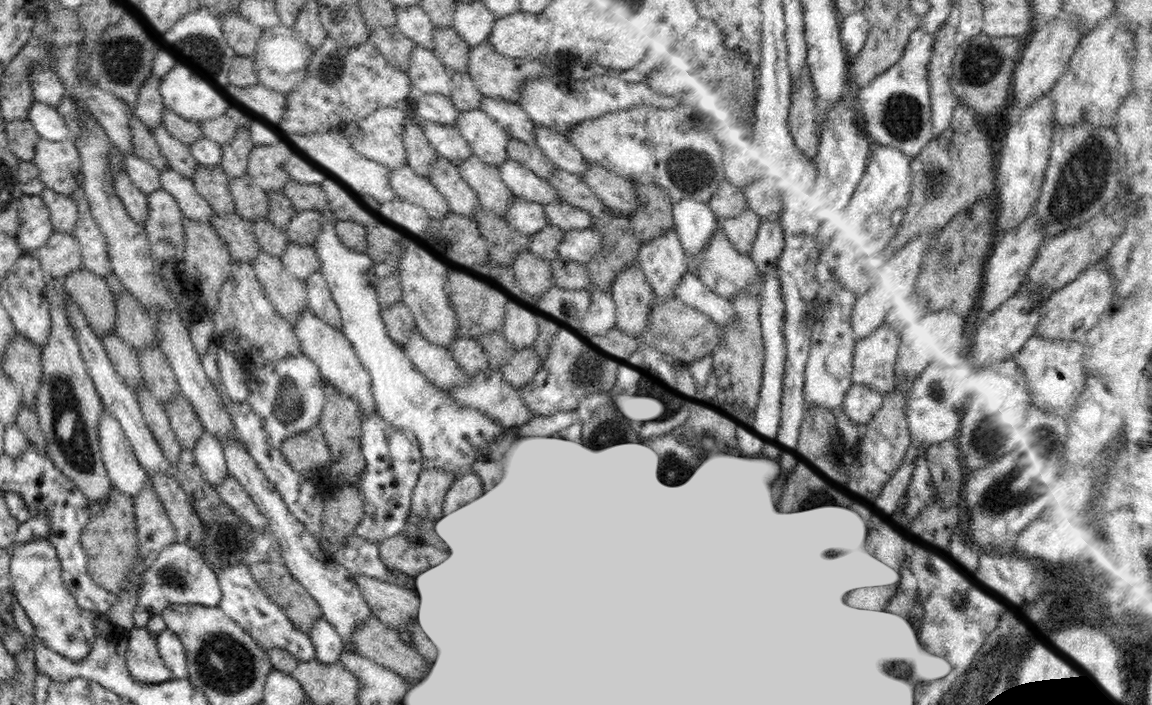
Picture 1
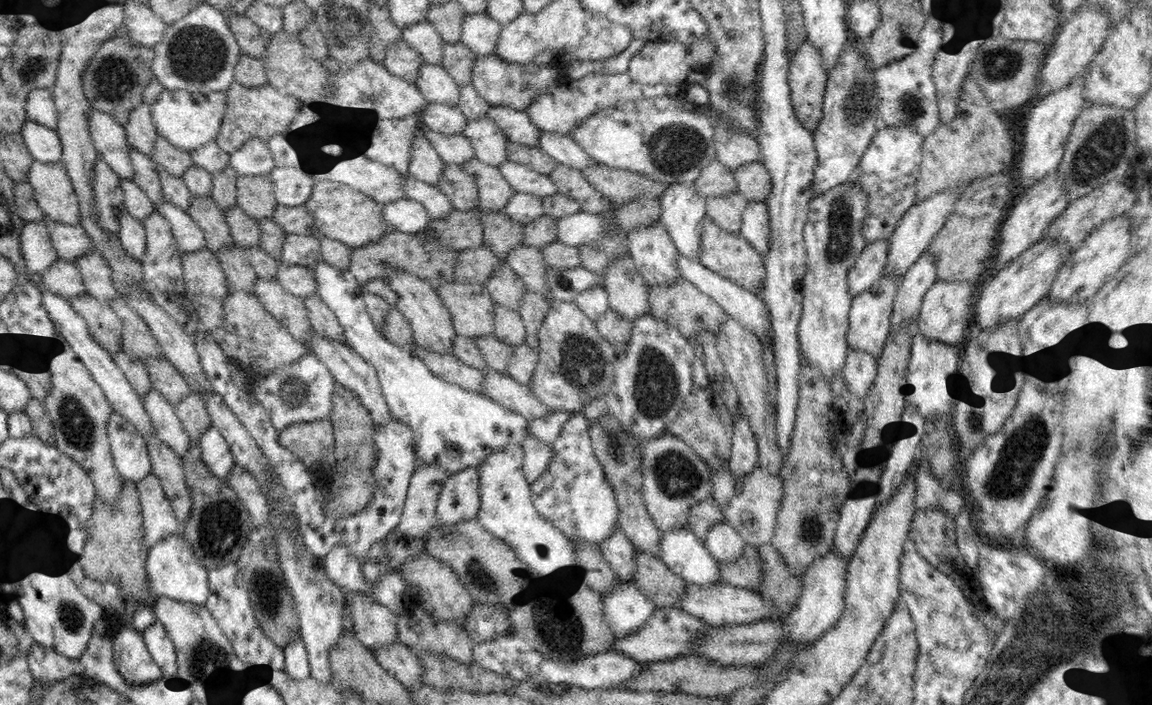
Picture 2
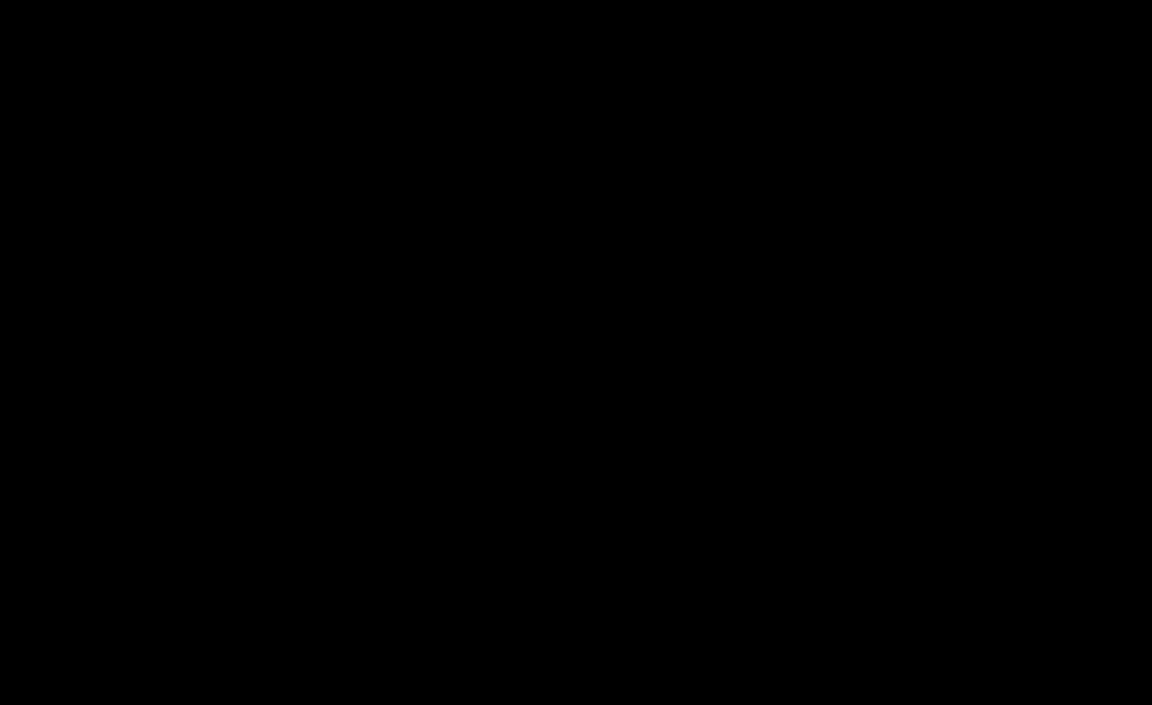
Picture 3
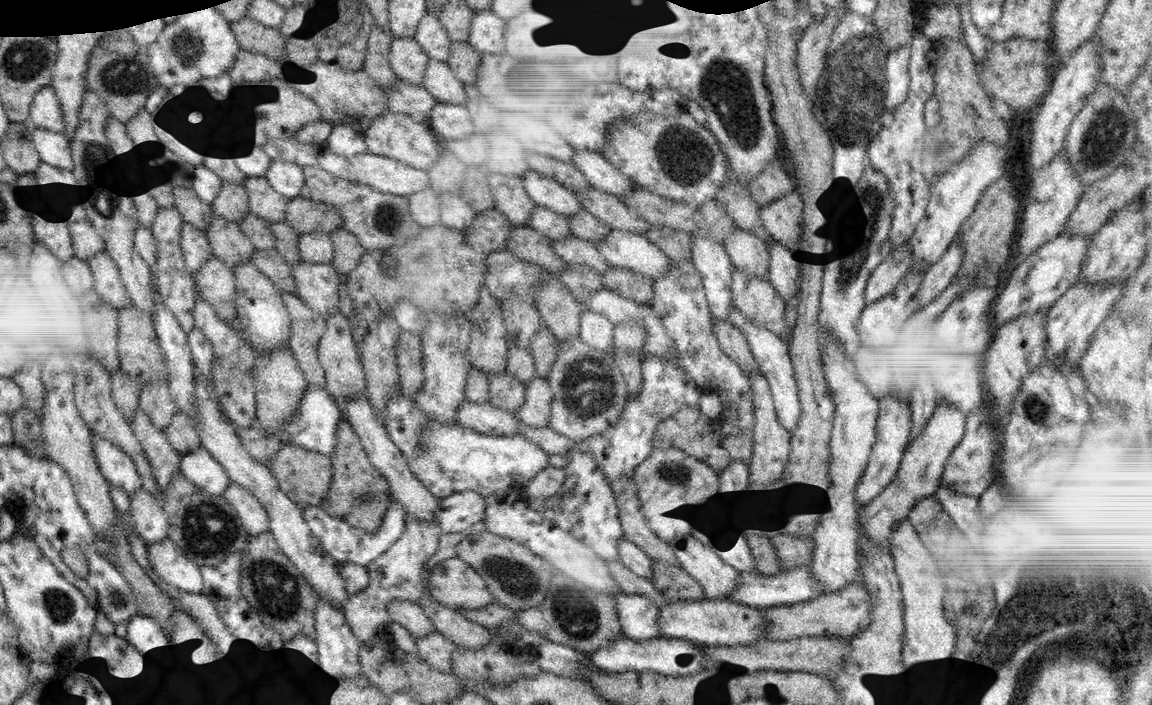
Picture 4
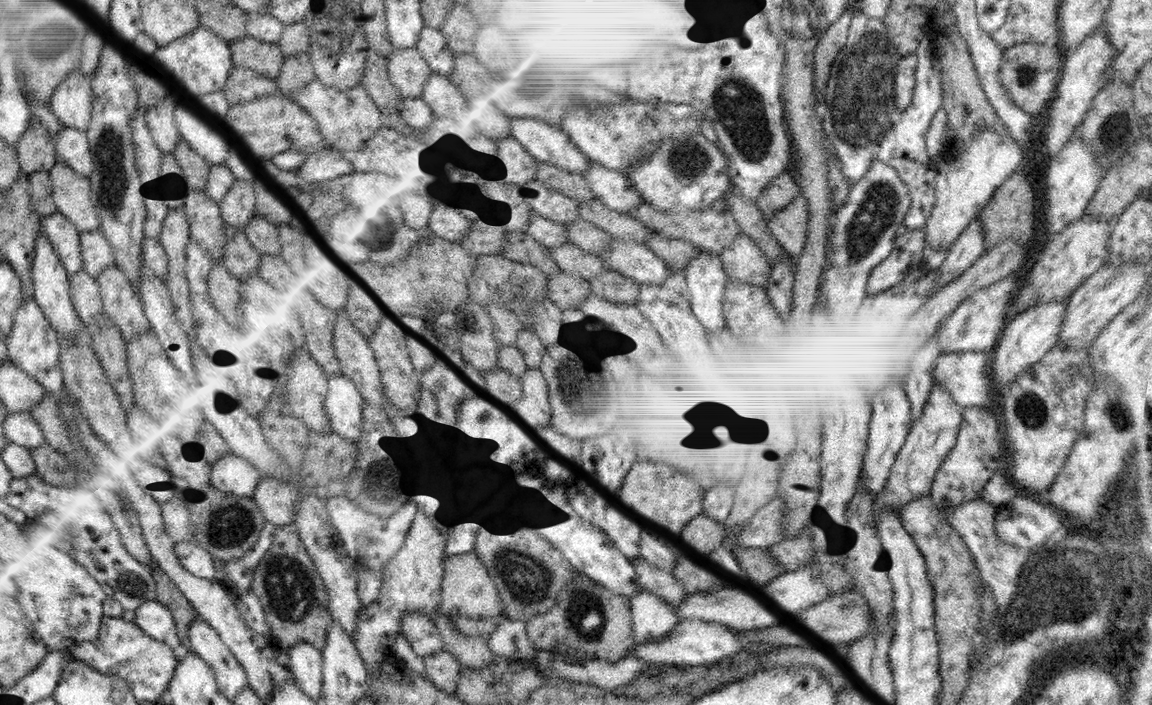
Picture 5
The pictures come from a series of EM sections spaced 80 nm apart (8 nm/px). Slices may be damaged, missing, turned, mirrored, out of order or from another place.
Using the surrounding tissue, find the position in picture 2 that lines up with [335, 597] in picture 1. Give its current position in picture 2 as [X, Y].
[312, 602]

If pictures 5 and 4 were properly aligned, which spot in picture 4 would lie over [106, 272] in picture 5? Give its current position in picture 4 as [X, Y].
[100, 262]

